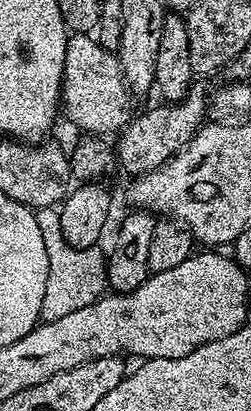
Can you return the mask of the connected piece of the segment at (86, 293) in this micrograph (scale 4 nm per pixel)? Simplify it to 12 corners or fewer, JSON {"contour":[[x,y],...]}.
{"contour":[[59,215],[35,219],[49,256],[41,318],[91,306],[108,289],[99,246],[76,250]]}

